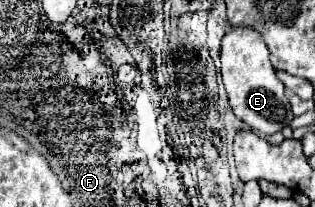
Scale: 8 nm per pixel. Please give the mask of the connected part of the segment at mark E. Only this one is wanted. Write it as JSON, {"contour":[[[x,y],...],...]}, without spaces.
{"contour":[[[249,25],[227,27],[221,39],[221,75],[233,113],[241,121],[245,121],[255,133],[271,135],[291,123],[291,103],[285,95],[283,83],[277,79],[275,69],[269,63],[269,49],[259,31]]]}

